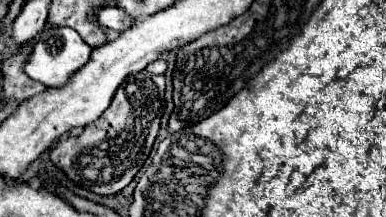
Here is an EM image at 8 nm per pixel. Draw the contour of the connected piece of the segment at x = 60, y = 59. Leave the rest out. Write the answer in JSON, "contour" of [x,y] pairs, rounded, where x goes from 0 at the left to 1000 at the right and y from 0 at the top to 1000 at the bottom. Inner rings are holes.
{"contour":[[[117,129],[101,157],[101,194],[91,194],[91,230],[65,295],[65,332],[75,359],[117,387],[117,396],[148,396],[163,406],[163,387],[179,378],[179,359],[210,323],[236,258],[236,212],[215,194],[215,175],[189,129]]]}

